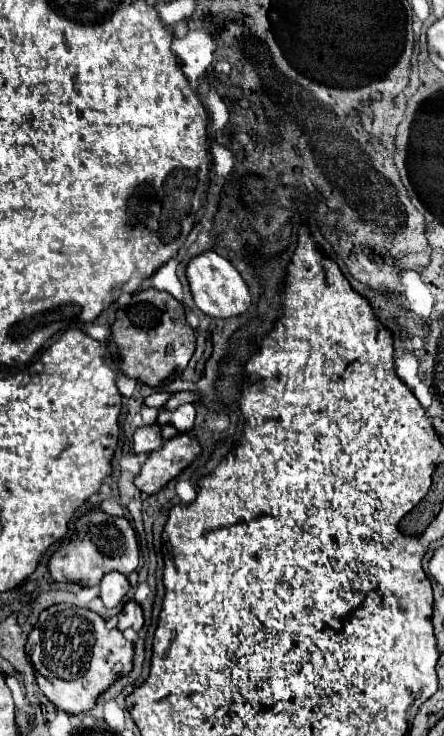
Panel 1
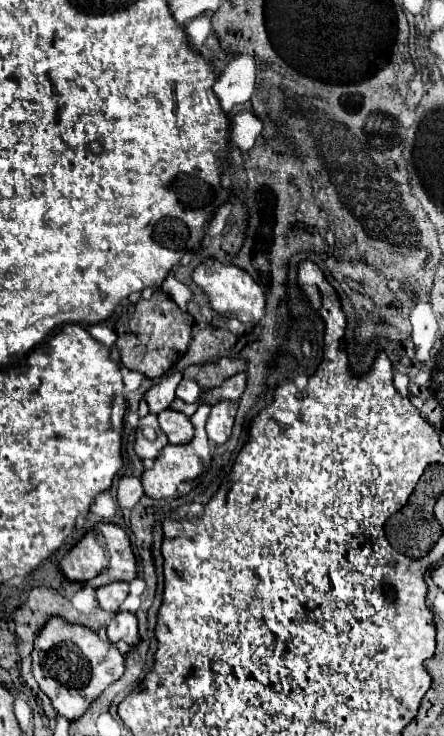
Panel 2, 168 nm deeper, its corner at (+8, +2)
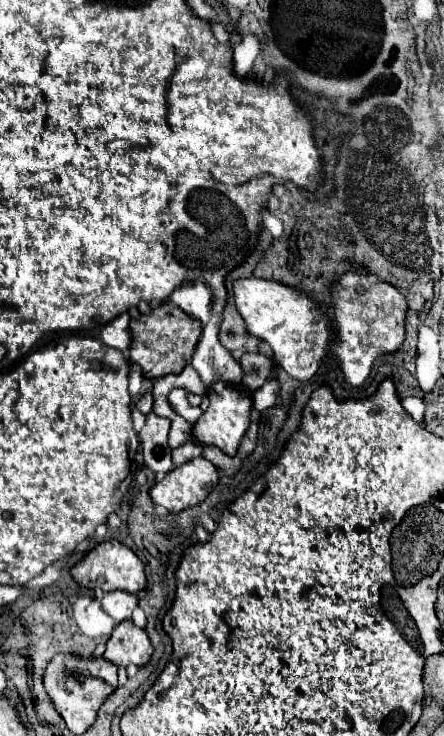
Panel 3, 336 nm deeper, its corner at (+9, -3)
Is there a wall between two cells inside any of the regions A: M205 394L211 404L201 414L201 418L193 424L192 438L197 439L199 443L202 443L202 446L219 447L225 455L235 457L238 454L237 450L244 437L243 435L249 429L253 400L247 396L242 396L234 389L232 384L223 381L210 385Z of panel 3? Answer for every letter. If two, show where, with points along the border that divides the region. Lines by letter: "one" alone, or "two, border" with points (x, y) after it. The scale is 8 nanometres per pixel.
A: one

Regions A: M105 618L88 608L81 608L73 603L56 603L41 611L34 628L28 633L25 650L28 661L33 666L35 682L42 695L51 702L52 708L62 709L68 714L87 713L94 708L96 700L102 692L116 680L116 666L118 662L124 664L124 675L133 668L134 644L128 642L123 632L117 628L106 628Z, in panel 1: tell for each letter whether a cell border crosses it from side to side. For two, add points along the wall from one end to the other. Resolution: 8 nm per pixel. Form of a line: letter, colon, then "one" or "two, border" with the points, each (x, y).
A: one

